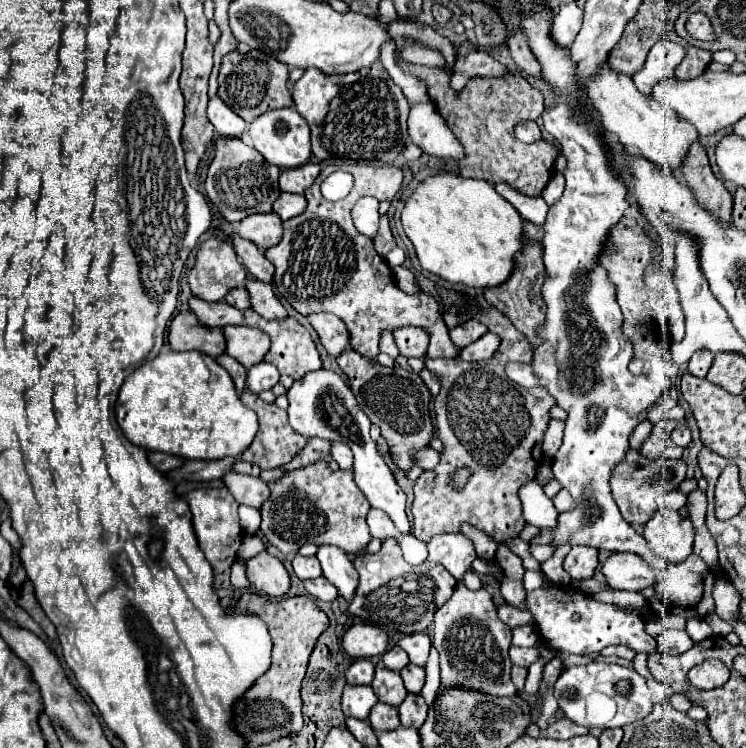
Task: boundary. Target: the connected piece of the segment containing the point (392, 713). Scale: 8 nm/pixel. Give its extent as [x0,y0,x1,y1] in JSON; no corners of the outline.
[368,702,400,732]

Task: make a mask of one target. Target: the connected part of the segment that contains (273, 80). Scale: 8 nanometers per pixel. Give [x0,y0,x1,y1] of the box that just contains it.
[218,50,292,122]

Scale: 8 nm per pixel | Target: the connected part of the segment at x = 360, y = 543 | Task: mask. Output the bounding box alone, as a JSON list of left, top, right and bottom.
[260,460,372,554]

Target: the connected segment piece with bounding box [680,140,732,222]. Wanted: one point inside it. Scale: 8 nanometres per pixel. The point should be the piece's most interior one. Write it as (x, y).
(696, 170)

